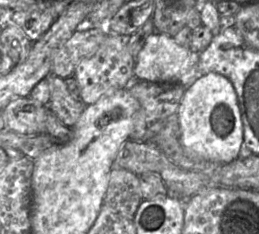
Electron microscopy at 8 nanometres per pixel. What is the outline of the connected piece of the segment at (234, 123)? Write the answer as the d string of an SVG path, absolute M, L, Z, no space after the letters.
M209 72L201 75L185 93L177 111L180 142L189 156L228 163L241 156L243 124L235 89L225 76Z

